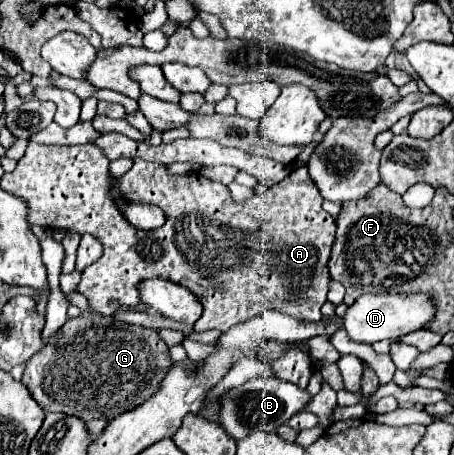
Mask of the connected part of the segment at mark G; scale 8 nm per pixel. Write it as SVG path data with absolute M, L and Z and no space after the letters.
M82 313L62 325L62 335L54 347L44 347L40 353L24 363L24 375L20 383L26 385L26 389L44 411L76 415L82 421L98 417L114 419L116 415L138 407L146 397L150 397L150 393L158 389L158 381L162 381L170 365L172 359L168 355L168 345L158 337L154 329L138 327L138 331L132 331L130 327L120 327L118 323L104 325L96 323L90 313Z

